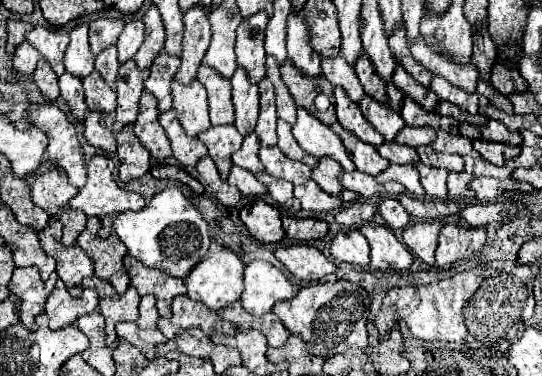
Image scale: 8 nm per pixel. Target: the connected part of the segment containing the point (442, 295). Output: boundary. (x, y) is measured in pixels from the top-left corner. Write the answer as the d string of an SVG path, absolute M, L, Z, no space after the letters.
M476 266L472 270L458 272L450 278L426 284L426 286L404 286L392 288L384 296L380 314L376 316L376 328L380 332L388 332L396 324L406 324L410 332L418 338L426 340L442 340L442 342L466 342L470 336L470 328L466 328L466 304L474 300L474 292L482 288L482 280L490 276L490 268Z

